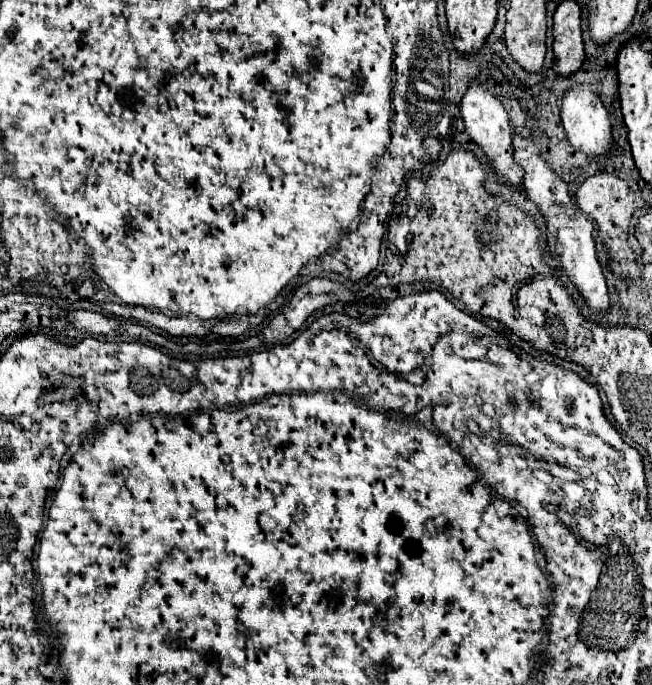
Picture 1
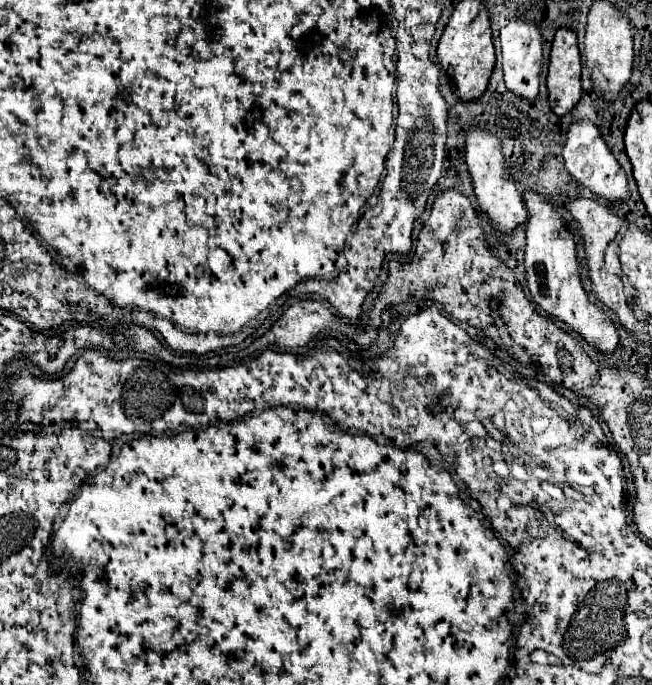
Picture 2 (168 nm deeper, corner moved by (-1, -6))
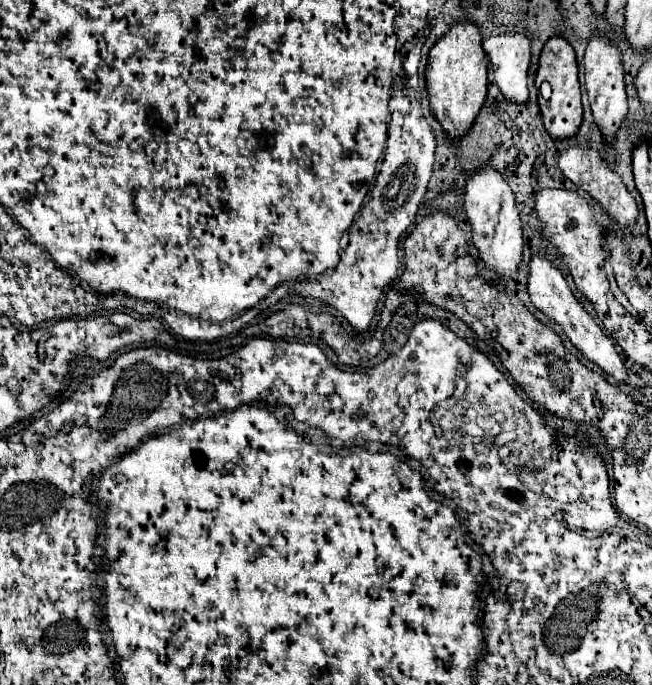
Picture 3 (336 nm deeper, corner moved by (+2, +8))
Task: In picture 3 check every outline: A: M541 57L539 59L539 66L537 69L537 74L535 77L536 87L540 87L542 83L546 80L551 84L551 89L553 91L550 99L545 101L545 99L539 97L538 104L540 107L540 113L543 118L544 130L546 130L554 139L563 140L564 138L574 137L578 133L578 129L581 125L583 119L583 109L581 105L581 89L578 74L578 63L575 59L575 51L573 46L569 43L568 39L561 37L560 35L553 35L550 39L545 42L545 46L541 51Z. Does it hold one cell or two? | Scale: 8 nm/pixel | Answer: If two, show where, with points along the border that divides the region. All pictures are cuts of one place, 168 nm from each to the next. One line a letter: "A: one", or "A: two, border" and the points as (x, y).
A: one

